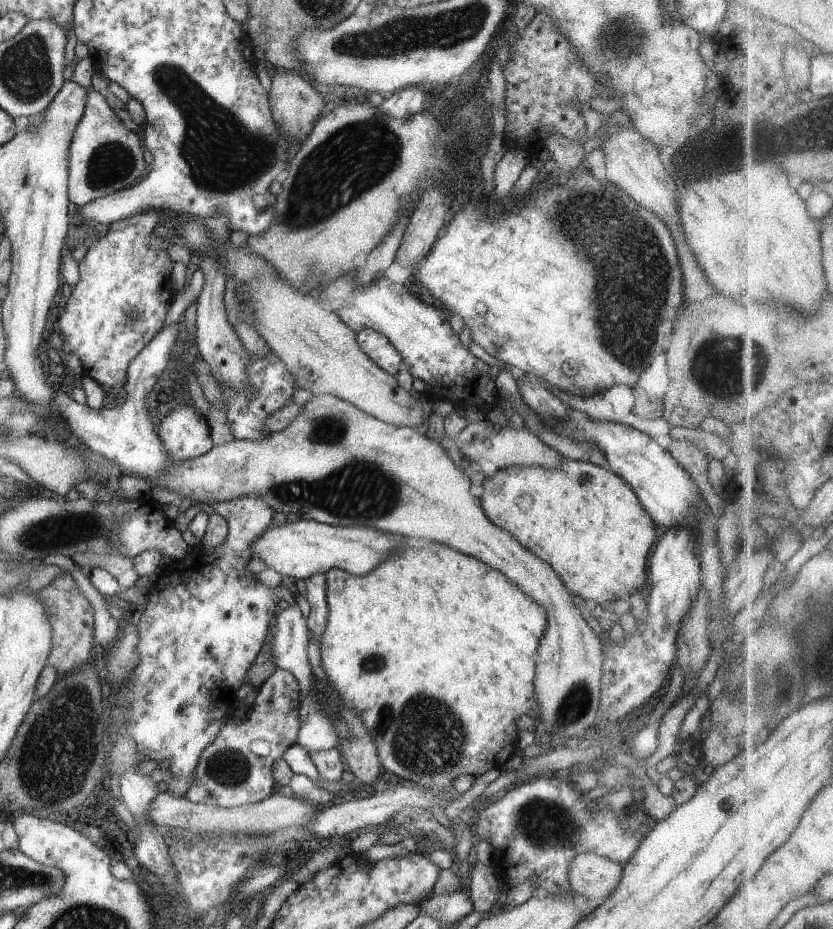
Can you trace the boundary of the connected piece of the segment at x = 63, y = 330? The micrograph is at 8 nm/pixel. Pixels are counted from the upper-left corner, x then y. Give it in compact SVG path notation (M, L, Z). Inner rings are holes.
M142 211L141 213L136 213L134 216L114 221L111 225L107 226L106 229L95 232L91 235L91 239L88 241L88 252L85 257L79 261L79 279L78 282L73 286L71 290L71 295L65 305L65 310L63 314L58 318L58 330L61 334L61 338L65 342L65 349L70 357L69 367L76 367L80 374L87 375L92 380L98 382L100 386L118 386L122 387L126 382L127 368L129 362L141 352L141 350L154 338L155 334L158 333L164 325L165 318L168 313L169 306L174 300L174 297L170 296L170 274L172 272L173 266L176 262L172 261L168 257L168 248L173 245L174 241L168 240L166 238L158 237L154 234L154 228L160 226L168 220L169 216L173 213L169 211ZM136 311L138 316L136 320L128 320L128 313Z

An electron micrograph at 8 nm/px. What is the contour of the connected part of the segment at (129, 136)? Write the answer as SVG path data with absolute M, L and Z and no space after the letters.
M92 88L87 89L86 108L76 127L69 148L68 162L68 198L72 204L77 204L79 207L97 198L105 197L113 192L138 184L145 177L148 170L147 152L138 140L138 135L133 131L129 131L124 122L118 119L112 108L106 103L105 96Z

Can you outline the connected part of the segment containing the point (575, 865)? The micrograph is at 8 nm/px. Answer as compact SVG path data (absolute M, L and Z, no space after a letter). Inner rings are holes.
M592 853L576 855L569 866L569 883L574 894L607 899L618 886L623 865Z

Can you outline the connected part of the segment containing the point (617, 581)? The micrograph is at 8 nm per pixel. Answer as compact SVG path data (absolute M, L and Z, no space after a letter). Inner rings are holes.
M561 458L561 466L558 469L545 469L542 467L519 467L509 466L503 469L498 469L493 477L488 477L483 483L483 495L480 498L484 514L498 528L507 530L520 544L527 548L531 553L540 557L544 562L547 562L561 578L566 588L576 594L577 599L596 600L598 608L610 606L615 600L620 598L627 599L634 592L645 592L647 588L646 575L646 558L648 552L652 548L652 544L658 540L660 530L653 521L653 518L644 510L640 504L638 497L632 490L632 487L616 473L611 470L600 468L599 466L587 463L586 461L575 461L568 458Z

